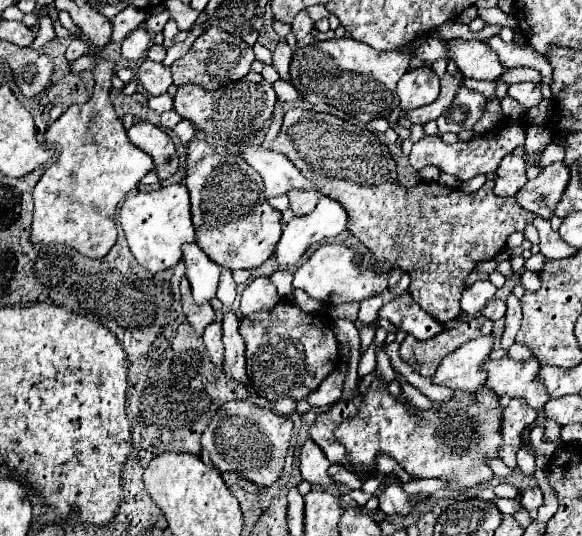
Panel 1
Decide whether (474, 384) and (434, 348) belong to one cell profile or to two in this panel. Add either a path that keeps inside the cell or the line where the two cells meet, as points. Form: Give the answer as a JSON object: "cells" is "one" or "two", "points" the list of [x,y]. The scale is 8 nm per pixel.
{"cells":"two","points":[[431,378],[436,373],[440,362],[448,354],[451,354],[462,344],[470,340],[475,340],[480,336],[487,336],[492,333]]}

